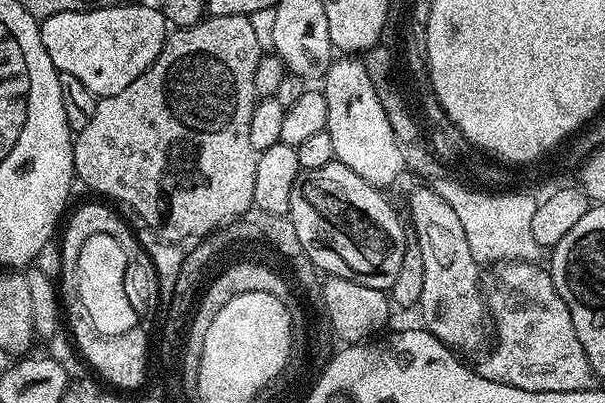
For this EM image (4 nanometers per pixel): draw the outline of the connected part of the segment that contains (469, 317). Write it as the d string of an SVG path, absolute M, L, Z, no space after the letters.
M418 185L410 194L409 225L412 227L413 241L420 248L420 260L424 260L424 292L417 305L417 309L422 310L421 325L459 355L474 354L485 344L486 330L488 334L488 302L482 299L482 290L478 287L480 262L474 258L463 225L448 200L440 197L429 185Z

